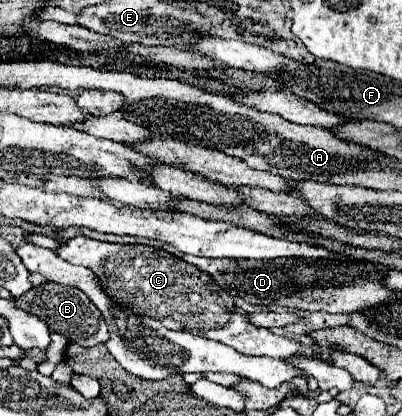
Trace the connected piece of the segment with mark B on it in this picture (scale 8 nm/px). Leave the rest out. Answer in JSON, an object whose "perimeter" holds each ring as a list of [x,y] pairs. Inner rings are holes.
{"perimeter":[[[44,283],[40,287],[30,289],[20,301],[16,301],[20,307],[28,309],[28,313],[36,313],[38,317],[44,317],[44,321],[50,325],[52,331],[62,333],[68,337],[68,341],[78,343],[82,347],[92,347],[98,343],[108,341],[108,329],[102,313],[96,309],[96,305],[76,287],[60,285],[60,283]]]}

